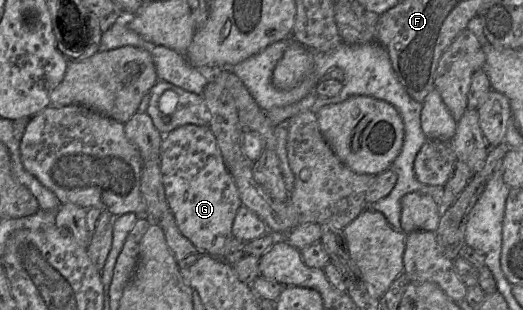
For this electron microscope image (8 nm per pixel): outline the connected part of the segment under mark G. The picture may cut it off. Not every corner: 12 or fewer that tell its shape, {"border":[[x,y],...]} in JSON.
{"border":[[209,126],[164,134],[180,232],[221,258],[244,205]]}

